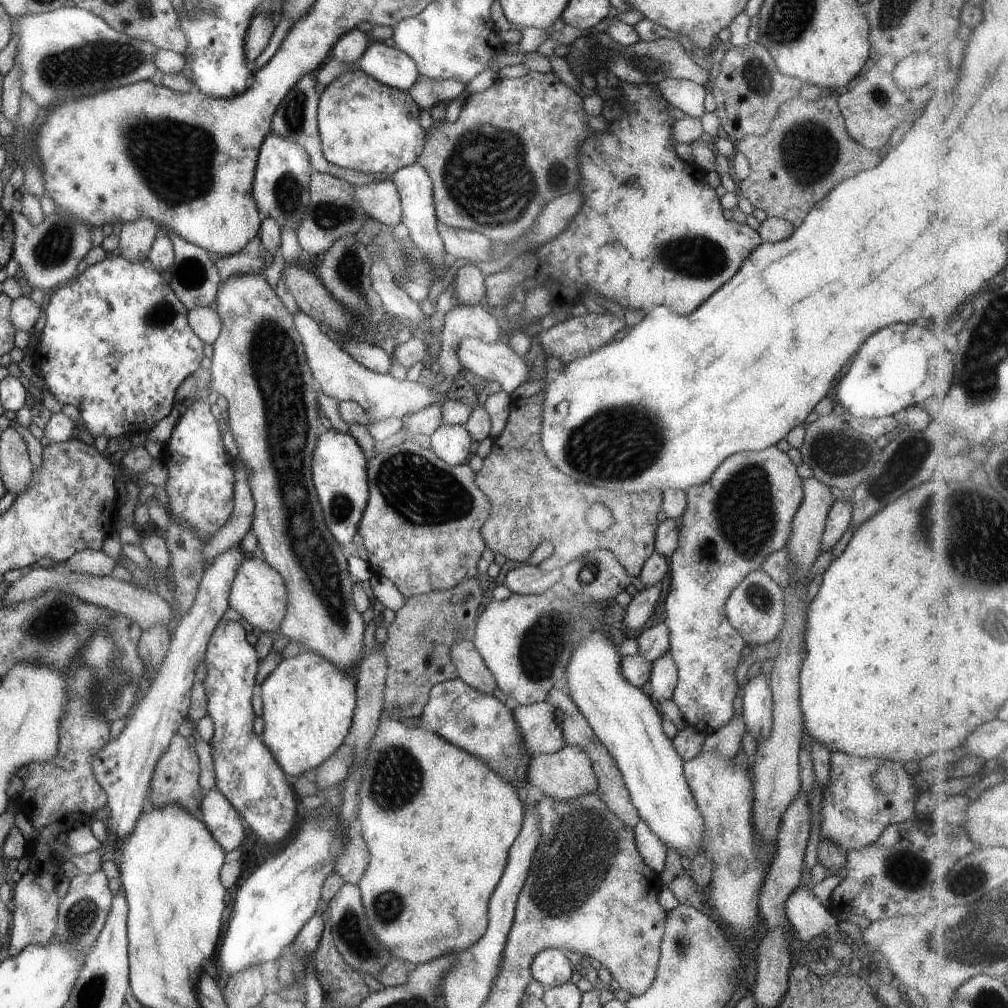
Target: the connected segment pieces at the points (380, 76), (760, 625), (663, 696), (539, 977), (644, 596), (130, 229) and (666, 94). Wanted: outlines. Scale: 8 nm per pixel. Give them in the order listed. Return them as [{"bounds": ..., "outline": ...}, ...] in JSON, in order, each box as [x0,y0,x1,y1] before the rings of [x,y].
[{"bounds":[359,40,421,91],"outline":[[[372,40],[359,60],[367,75],[382,84],[408,91],[421,75],[414,59],[396,47]]]},{"bounds":[725,571,785,646],"outline":[[[764,571],[751,572],[732,591],[725,604],[730,624],[738,631],[749,646],[762,645],[775,640],[779,636],[785,621],[785,596],[776,581]]]},{"bounds":[649,650,678,705],"outline":[[[669,650],[652,662],[649,682],[654,703],[659,705],[660,702],[671,699],[675,684],[678,682],[678,675],[676,661]]]},{"bounds":[531,948,573,988],"outline":[[[549,948],[539,952],[531,962],[531,975],[545,988],[569,981],[573,963],[560,949]]]},{"bounds":[623,582,662,632],"outline":[[[661,582],[638,592],[632,598],[630,604],[625,607],[626,612],[623,617],[623,623],[629,630],[636,632],[636,630],[640,630],[648,620],[651,620],[650,616],[652,616],[656,604],[658,604],[660,592],[662,592]]]},{"bounds":[119,218,159,262],"outline":[[[139,218],[133,223],[126,223],[122,227],[119,235],[119,248],[121,250],[121,255],[129,260],[130,262],[143,261],[149,255],[152,244],[156,240],[159,224],[155,222],[154,219],[143,219]]]},{"bounds":[657,79,708,119],"outline":[[[666,79],[657,84],[659,92],[665,100],[676,108],[680,108],[684,114],[695,119],[704,116],[704,98],[708,91],[703,85],[694,81],[682,79]]]}]

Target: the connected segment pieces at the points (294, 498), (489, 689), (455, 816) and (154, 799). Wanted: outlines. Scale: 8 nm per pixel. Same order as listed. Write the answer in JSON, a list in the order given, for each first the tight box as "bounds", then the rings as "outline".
[{"bounds":[209,272,366,672],"outline":[[[262,272],[260,273],[242,273],[241,275],[230,275],[226,280],[221,281],[218,287],[216,295],[216,304],[218,314],[222,321],[222,328],[218,338],[213,342],[213,356],[211,358],[211,381],[209,392],[214,392],[219,396],[224,396],[228,401],[229,422],[228,428],[232,431],[235,439],[238,442],[240,449],[238,457],[243,460],[245,467],[249,470],[249,485],[255,500],[254,520],[251,524],[251,529],[254,530],[254,534],[258,538],[258,548],[263,552],[264,560],[272,567],[275,568],[285,580],[285,587],[287,588],[287,611],[284,620],[280,623],[280,628],[274,633],[264,633],[260,636],[255,649],[260,662],[269,654],[272,649],[273,640],[286,636],[290,641],[298,641],[304,649],[310,649],[311,651],[321,654],[334,663],[338,668],[341,668],[344,672],[352,671],[359,668],[359,662],[364,658],[362,653],[363,636],[366,629],[366,624],[363,621],[362,615],[354,608],[352,602],[351,592],[354,579],[347,570],[347,558],[342,552],[341,544],[334,538],[334,535],[330,532],[326,521],[324,520],[323,508],[320,504],[320,499],[315,487],[312,474],[312,455],[314,447],[325,422],[319,417],[320,405],[317,399],[318,387],[313,377],[311,368],[309,367],[305,348],[300,336],[300,333],[295,329],[293,321],[293,314],[286,309],[284,302],[278,297],[276,291],[268,284],[268,281],[264,278]]]},{"bounds":[451,637,497,695],"outline":[[[463,637],[451,648],[451,656],[459,677],[480,692],[492,695],[497,687],[491,670],[484,662],[472,639]]]},{"bounds":[357,710,525,967],"outline":[[[382,710],[376,734],[371,738],[370,751],[362,772],[358,798],[359,810],[357,821],[362,829],[362,836],[367,844],[369,861],[357,887],[361,892],[361,899],[375,939],[378,939],[402,964],[409,967],[427,963],[436,957],[459,954],[471,947],[485,935],[489,925],[489,900],[502,878],[504,869],[509,861],[509,852],[514,841],[518,838],[523,823],[525,808],[518,797],[517,790],[512,783],[505,781],[482,757],[474,756],[463,748],[444,740],[430,729],[422,725],[411,728],[402,725],[398,719],[390,717]]]},{"bounds":[148,732,202,814],"outline":[[[178,732],[174,734],[166,752],[159,756],[158,762],[150,781],[148,792],[148,803],[150,808],[162,809],[166,805],[178,803],[183,809],[194,814],[201,804],[196,796],[202,790],[198,783],[200,776],[200,766],[198,765],[198,753],[195,746],[188,743],[188,738],[183,737]]]}]

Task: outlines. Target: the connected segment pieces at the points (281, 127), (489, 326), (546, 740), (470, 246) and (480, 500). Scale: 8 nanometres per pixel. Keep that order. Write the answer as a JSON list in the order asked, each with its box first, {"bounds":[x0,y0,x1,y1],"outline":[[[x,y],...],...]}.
[{"bounds":[271,71,391,186],"outline":[[[313,71],[302,77],[294,85],[294,88],[284,96],[282,102],[278,105],[275,115],[272,117],[271,130],[277,135],[286,137],[288,140],[304,148],[310,157],[311,166],[314,171],[334,175],[356,186],[370,184],[371,182],[388,181],[391,177],[390,175],[361,173],[360,171],[338,167],[324,156],[317,119],[320,94],[315,89],[316,74],[317,71]]]},{"bounds":[431,303,500,383],"outline":[[[456,303],[455,307],[445,314],[440,336],[440,356],[436,357],[441,370],[438,376],[431,378],[433,383],[463,370],[455,348],[463,338],[474,336],[487,343],[498,341],[500,336],[498,314],[481,304],[469,307]]]},{"bounds":[512,702,566,757],"outline":[[[549,702],[512,704],[512,710],[525,751],[530,757],[540,753],[555,753],[566,746],[563,726],[556,721],[555,708]]]},{"bounds":[436,221,493,263],"outline":[[[440,221],[437,222],[436,228],[450,259],[467,258],[472,263],[490,260],[489,254],[493,242],[478,231],[457,229]]]},{"bounds":[357,439,491,599],"outline":[[[400,439],[398,444],[391,447],[387,452],[380,451],[367,462],[369,499],[367,500],[362,518],[359,520],[357,532],[362,537],[363,547],[368,553],[368,563],[371,566],[371,571],[391,580],[406,599],[414,595],[426,594],[435,590],[446,590],[452,588],[460,581],[480,577],[478,569],[476,569],[476,564],[478,564],[482,552],[487,547],[481,535],[481,528],[489,517],[491,502],[487,498],[486,493],[482,492],[482,489],[475,483],[475,473],[473,468],[466,463],[456,466],[449,465],[431,448],[425,449],[418,442],[414,442],[414,440],[406,441]]]}]

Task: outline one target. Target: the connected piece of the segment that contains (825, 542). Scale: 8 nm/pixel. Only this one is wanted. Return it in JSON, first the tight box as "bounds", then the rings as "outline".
{"bounds":[821,495,852,550],"outline":[[[849,495],[843,500],[835,500],[828,511],[825,527],[821,534],[821,550],[830,550],[849,528],[852,503]]]}

